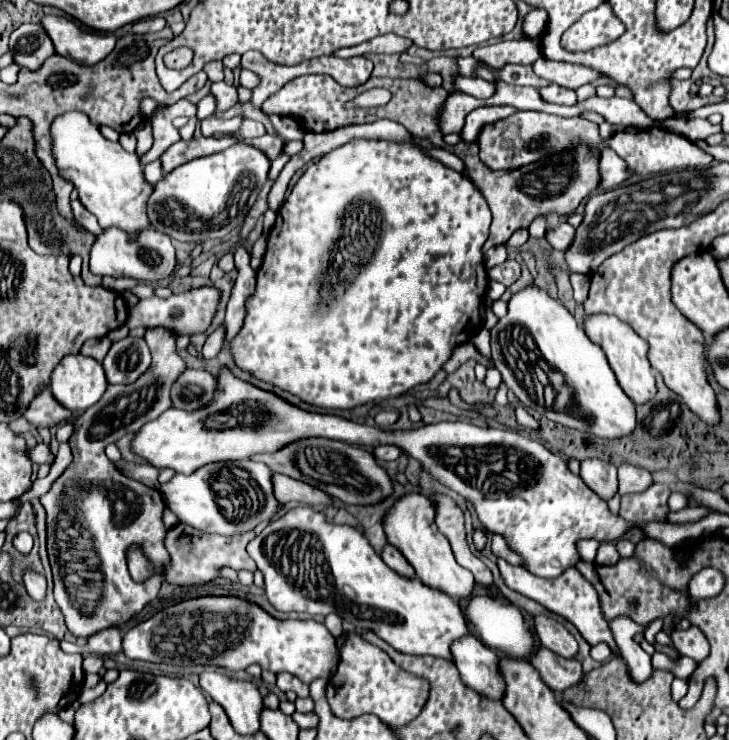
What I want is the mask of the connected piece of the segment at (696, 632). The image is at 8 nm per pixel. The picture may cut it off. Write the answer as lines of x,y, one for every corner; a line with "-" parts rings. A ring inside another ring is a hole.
697,626
673,632
671,638
673,638
677,652
681,656
693,658
695,662
701,662
709,654
709,642
705,640
705,634

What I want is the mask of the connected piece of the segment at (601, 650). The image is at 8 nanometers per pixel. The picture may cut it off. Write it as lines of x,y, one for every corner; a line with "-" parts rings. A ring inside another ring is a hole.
601,642
601,644
597,644
597,646
593,646
591,648
591,656
597,660
597,662
603,662
603,660
607,660
607,658
611,658
611,648
609,648
609,644
605,644
605,642

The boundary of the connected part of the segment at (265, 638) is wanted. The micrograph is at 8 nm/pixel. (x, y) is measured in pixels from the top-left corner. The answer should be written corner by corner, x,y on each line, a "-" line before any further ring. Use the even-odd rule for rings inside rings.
197,596
181,600
169,608
163,608
155,612
149,620
133,626
123,636
123,654
133,660
163,662
175,666
211,664
227,668
231,672
239,672
251,664
259,664
263,670
269,670
273,674
289,672
305,684
311,684
311,680
319,676
331,678
337,666
335,638
327,632
325,624
315,620
277,620
269,612
265,612
259,604
253,604
241,596

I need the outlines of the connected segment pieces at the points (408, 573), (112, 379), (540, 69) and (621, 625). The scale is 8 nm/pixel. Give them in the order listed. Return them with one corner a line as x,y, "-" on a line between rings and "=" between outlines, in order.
391,544
383,550
381,558
383,558
383,562
385,562
391,570
395,570
399,576
405,576
405,578
409,578
409,580
415,578
413,566
411,566
411,564
401,556
401,552
397,552
397,548
393,548
=
123,338
111,346
103,360
109,384
131,384
151,364
151,354
143,338
=
539,58
533,64
533,70
538,77
572,90
578,89
587,82
595,82
603,78
603,74
599,74
597,70
593,72
593,68
583,68
569,62
555,62
547,58
=
617,616
617,618
613,618
611,622
609,622
609,630
611,630
611,634
613,634
613,640
615,640
615,644
617,644
617,648
619,648
619,652
623,654
623,658
627,660
629,656
633,656
635,652
645,652
635,640
633,640
633,636
637,634
637,632
641,632
644,630
645,626
639,626
638,624
633,624
633,620
631,618
625,618
625,616

